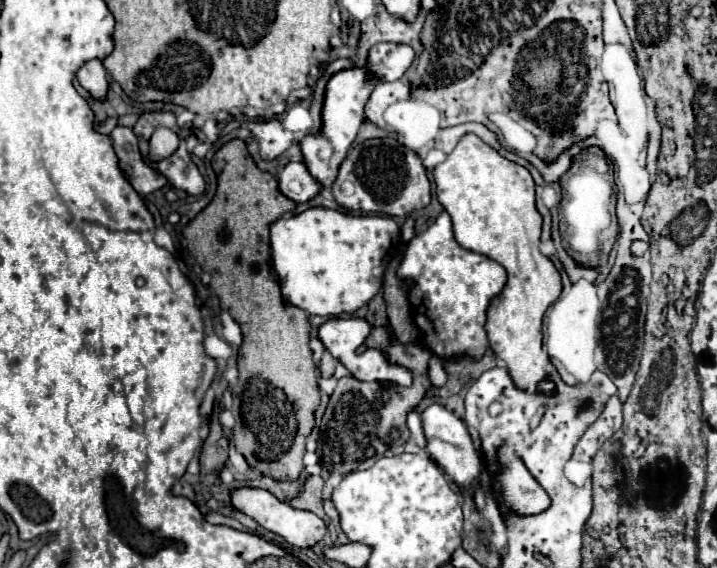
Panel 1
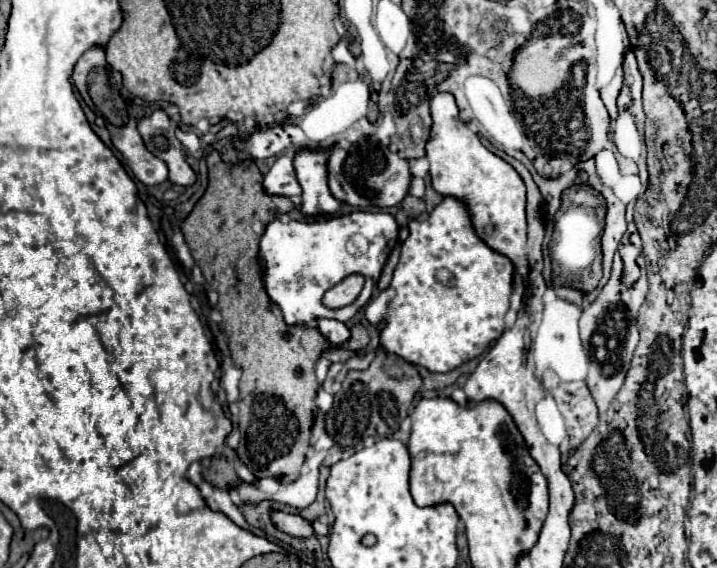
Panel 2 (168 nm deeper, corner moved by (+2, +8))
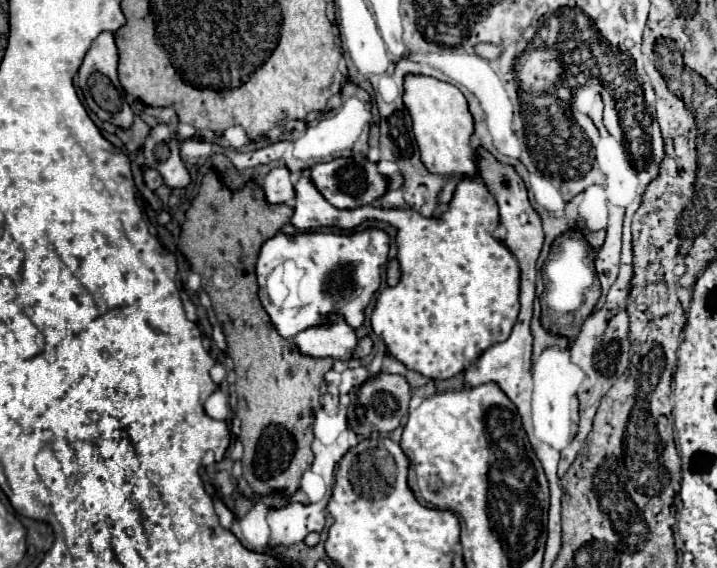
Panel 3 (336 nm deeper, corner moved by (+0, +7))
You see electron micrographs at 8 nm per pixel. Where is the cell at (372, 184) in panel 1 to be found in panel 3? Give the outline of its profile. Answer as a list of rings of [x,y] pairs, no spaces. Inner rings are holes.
[[[335,159],[329,163],[317,163],[307,171],[307,177],[315,185],[315,189],[337,209],[357,209],[361,205],[369,205],[379,199],[387,191],[387,181],[379,175],[377,165],[367,159]]]

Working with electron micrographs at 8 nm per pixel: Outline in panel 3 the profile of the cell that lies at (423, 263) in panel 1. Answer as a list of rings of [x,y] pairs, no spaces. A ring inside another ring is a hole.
[[[305,173],[299,177],[299,181],[295,185],[295,201],[297,201],[297,205],[295,205],[295,213],[291,217],[291,225],[295,229],[299,229],[299,231],[307,231],[311,227],[337,227],[337,229],[353,231],[355,227],[359,227],[367,219],[385,221],[385,223],[389,223],[389,225],[393,225],[397,229],[397,237],[395,237],[395,243],[397,243],[397,259],[399,259],[399,265],[401,265],[401,273],[403,275],[401,275],[399,285],[385,287],[381,291],[381,295],[377,297],[377,303],[375,303],[375,309],[373,309],[373,317],[371,317],[371,325],[373,325],[373,331],[385,341],[387,351],[397,361],[401,361],[407,369],[417,371],[417,373],[421,373],[427,379],[449,379],[449,377],[461,373],[465,369],[465,363],[467,361],[477,359],[483,351],[487,351],[495,343],[505,341],[511,335],[511,329],[513,329],[513,325],[517,321],[517,315],[519,315],[519,263],[517,263],[515,255],[507,249],[507,245],[501,245],[501,241],[493,237],[493,231],[499,227],[499,211],[495,209],[495,199],[491,197],[491,193],[487,189],[483,189],[483,185],[479,185],[479,181],[461,181],[459,183],[459,189],[455,193],[455,199],[453,199],[453,203],[449,207],[449,211],[445,211],[445,215],[441,215],[439,219],[437,217],[423,217],[421,213],[417,213],[413,209],[379,209],[379,207],[373,207],[373,205],[357,207],[357,211],[341,211],[341,209],[335,209],[333,205],[329,205],[323,199],[323,195],[315,189],[315,185],[311,185],[311,181],[307,181],[307,175]]]

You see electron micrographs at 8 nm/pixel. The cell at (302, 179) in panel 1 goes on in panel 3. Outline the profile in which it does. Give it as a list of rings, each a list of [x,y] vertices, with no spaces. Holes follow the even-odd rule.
[[[275,167],[269,171],[269,175],[263,181],[263,193],[265,193],[265,201],[271,205],[291,203],[295,199],[295,191],[289,181],[287,167]]]

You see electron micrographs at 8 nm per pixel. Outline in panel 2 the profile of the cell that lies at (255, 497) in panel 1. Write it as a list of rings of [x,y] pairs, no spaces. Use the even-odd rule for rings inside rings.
[[[271,510],[269,518],[281,532],[285,532],[285,534],[289,534],[293,538],[309,538],[309,536],[313,536],[311,522],[305,520],[299,514],[287,514],[287,512],[281,512],[281,510]]]

